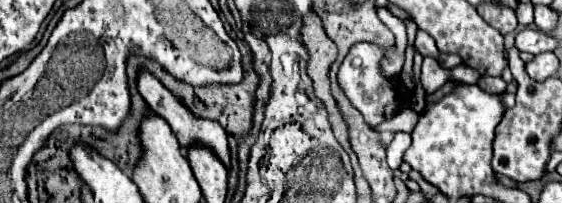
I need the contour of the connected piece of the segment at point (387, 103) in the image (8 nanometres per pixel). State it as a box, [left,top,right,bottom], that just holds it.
[337,43,409,125]

